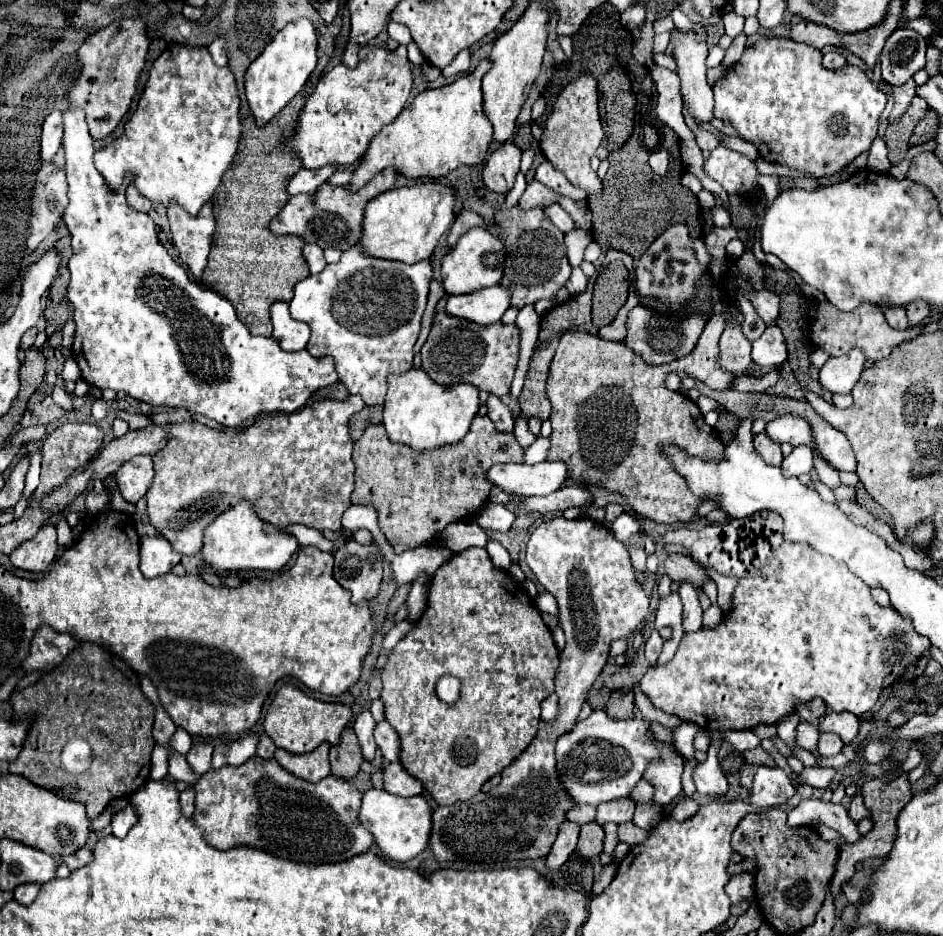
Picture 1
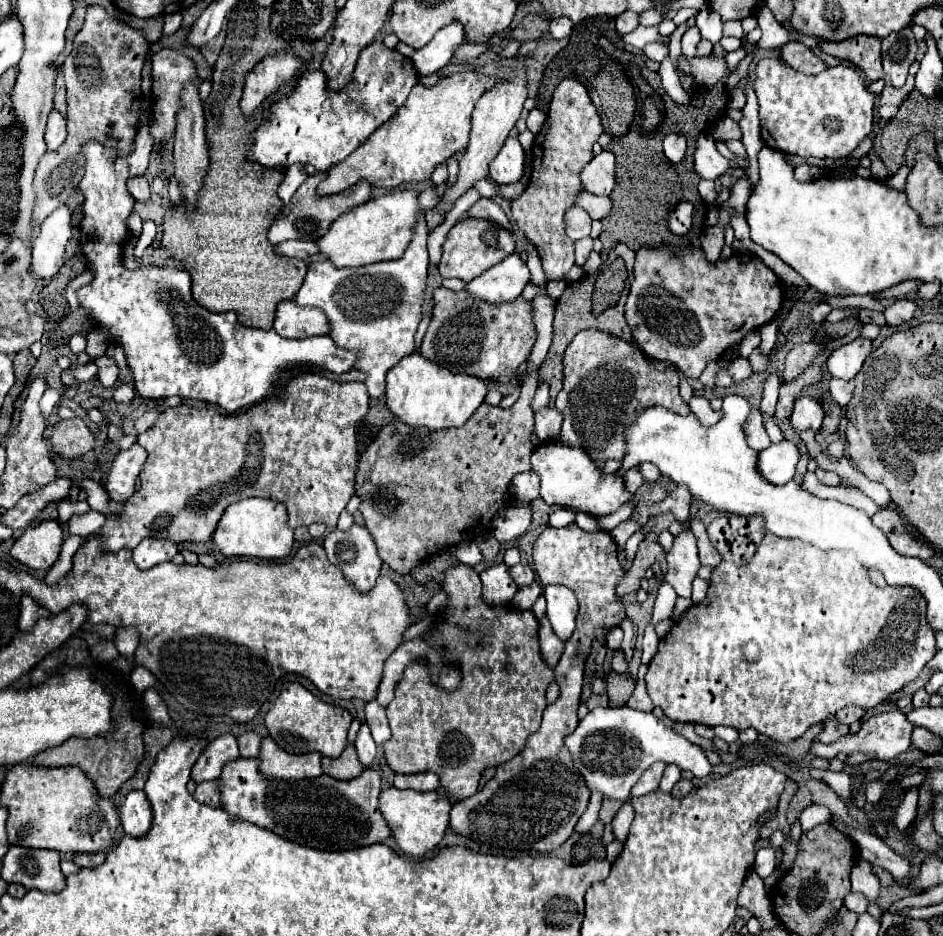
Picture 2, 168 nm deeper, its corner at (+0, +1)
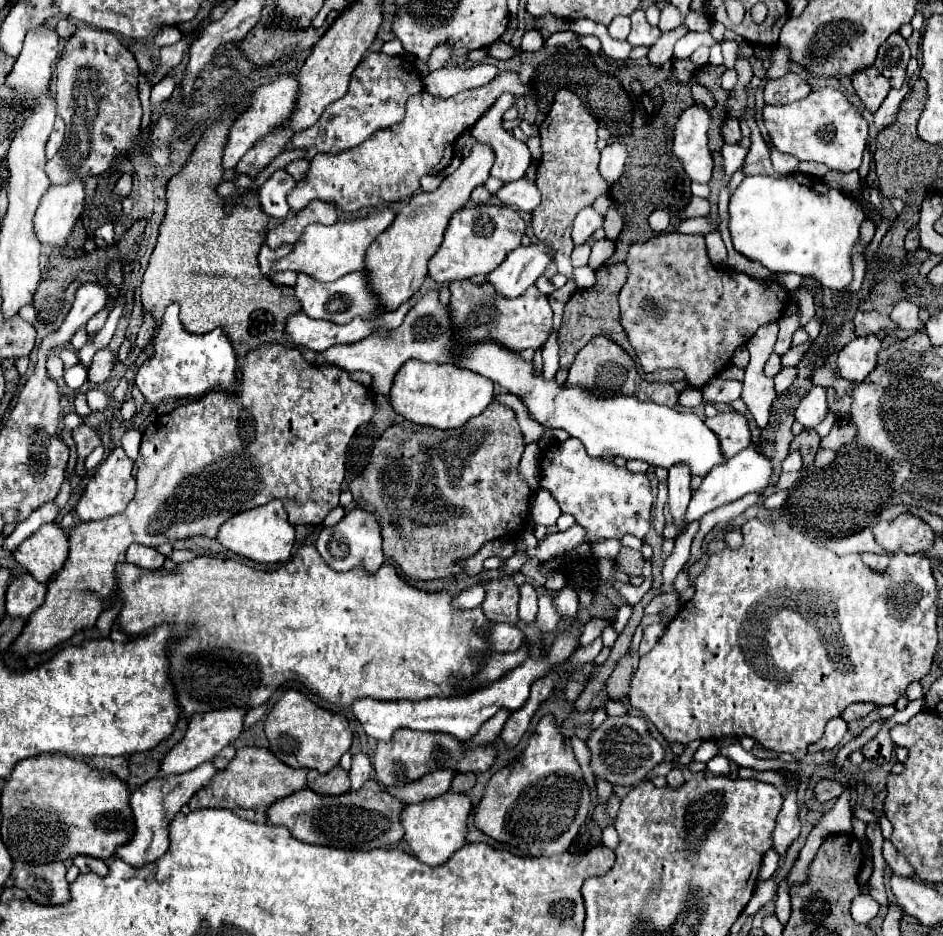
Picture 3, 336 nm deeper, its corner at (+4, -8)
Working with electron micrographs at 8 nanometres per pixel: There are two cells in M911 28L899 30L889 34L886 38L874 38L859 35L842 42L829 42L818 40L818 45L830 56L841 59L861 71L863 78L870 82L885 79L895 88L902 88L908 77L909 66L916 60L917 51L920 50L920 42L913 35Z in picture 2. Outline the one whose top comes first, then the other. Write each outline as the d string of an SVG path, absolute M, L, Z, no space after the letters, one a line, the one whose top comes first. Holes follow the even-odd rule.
M909 27L881 39L884 77L895 88L904 86L909 66L920 50L920 42L913 34Z
M859 35L834 43L828 40L818 40L818 45L823 52L856 67L863 74L863 78L868 81L885 79L881 39Z

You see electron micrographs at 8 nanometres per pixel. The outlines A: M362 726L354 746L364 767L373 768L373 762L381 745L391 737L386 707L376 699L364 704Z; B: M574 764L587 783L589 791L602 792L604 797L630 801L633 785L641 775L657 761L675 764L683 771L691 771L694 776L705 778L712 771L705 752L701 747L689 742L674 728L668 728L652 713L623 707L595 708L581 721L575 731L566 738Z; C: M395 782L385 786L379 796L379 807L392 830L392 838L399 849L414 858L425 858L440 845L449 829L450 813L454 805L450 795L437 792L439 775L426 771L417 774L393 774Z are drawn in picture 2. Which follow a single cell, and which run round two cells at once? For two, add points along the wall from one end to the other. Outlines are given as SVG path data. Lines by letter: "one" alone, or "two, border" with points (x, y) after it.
A: two, border (363, 722), (367, 725), (371, 737), (380, 746)
B: one
C: two, border (391, 785), (397, 788), (410, 788), (419, 791), (435, 789)

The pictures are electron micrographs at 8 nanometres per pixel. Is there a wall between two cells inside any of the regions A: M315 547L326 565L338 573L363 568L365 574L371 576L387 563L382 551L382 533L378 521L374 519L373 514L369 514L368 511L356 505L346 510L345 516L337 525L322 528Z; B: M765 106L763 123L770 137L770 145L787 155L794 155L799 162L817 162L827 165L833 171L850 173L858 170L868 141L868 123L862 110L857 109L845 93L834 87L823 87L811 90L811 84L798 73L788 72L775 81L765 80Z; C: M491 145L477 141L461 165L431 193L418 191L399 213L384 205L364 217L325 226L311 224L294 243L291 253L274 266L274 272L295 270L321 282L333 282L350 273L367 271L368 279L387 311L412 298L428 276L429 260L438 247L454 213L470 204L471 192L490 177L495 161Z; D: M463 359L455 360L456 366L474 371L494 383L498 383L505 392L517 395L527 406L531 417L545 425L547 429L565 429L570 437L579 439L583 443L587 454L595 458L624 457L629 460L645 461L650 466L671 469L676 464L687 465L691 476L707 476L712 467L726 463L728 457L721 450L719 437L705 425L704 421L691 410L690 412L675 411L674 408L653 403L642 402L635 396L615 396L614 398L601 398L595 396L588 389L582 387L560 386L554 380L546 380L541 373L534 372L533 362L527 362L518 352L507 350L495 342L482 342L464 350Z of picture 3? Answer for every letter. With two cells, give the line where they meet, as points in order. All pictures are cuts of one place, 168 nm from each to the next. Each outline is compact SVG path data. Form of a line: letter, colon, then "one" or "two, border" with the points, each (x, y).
A: one
B: two, border (812, 90), (803, 98), (790, 103), (766, 104)
C: two, border (396, 213), (387, 228), (368, 246), (365, 254), (364, 270)
D: one

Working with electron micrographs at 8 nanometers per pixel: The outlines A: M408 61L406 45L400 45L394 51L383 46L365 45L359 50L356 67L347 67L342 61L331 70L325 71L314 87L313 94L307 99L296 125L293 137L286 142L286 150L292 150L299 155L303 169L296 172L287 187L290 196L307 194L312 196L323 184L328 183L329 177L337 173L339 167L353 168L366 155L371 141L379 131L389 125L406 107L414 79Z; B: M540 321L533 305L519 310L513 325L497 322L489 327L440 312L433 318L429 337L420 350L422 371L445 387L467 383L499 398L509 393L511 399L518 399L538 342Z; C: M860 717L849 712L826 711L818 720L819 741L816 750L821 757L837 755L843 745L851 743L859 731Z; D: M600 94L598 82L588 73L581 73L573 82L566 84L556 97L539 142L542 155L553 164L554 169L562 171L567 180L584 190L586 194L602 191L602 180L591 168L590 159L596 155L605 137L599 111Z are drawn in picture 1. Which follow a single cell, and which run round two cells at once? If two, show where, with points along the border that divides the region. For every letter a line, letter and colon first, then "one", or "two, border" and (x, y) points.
A: two, border (339, 166), (336, 163), (328, 163), (318, 168), (304, 168)
B: two, border (514, 323), (518, 331), (518, 358), (510, 382), (509, 392)
C: two, border (820, 733), (834, 733), (844, 744)
D: one

